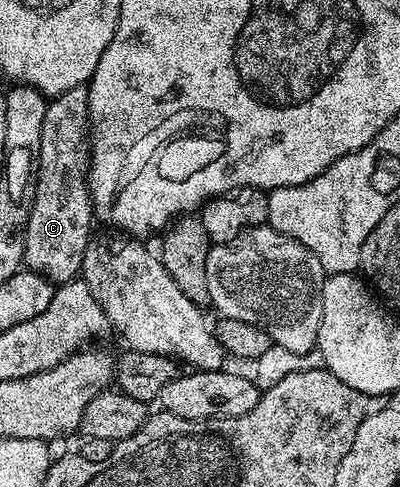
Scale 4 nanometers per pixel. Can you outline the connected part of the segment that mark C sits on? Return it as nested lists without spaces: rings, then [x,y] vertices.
[[[76,86],[56,95],[45,107],[23,240],[24,265],[37,274],[44,274],[54,284],[74,281],[80,275],[83,256],[94,233],[95,215],[93,202],[89,199],[88,164],[89,91],[85,86]]]

